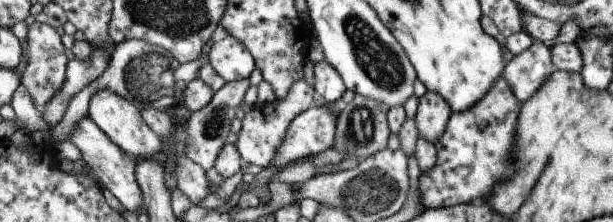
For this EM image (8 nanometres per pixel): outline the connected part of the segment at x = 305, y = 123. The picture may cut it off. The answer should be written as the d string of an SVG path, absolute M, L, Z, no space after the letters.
M313 105L292 122L288 136L276 152L272 166L289 166L308 156L315 156L334 143L336 116L324 106Z

